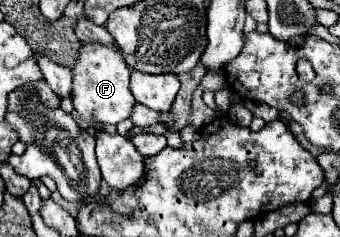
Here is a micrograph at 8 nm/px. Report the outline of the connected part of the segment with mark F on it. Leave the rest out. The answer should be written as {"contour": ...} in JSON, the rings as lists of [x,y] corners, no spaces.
{"contour":[[[82,45],[80,57],[72,67],[74,73],[74,109],[82,117],[96,117],[98,123],[116,125],[132,115],[136,105],[134,95],[130,93],[130,67],[124,63],[118,47],[102,47],[102,45]]]}

